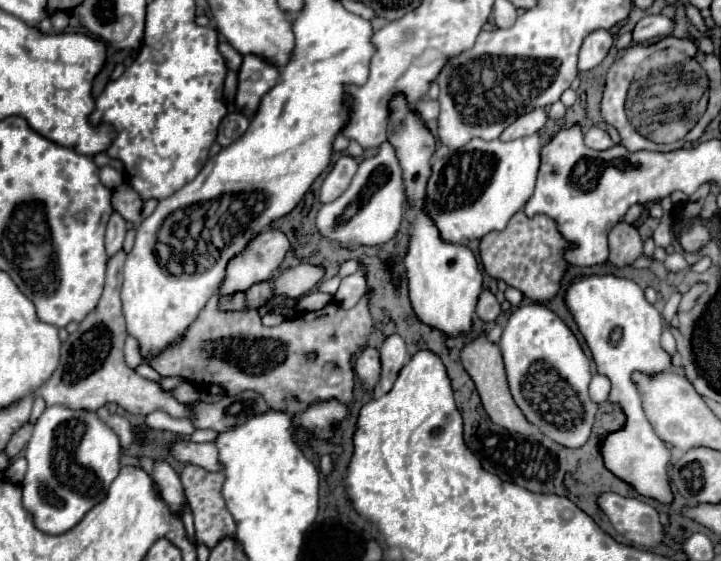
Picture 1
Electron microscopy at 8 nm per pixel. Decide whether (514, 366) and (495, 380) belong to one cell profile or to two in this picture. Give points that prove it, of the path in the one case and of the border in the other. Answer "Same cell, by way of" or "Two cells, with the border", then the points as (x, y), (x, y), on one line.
Two cells, with the border (498, 343), (504, 360), (508, 389), (515, 404), (519, 406), (524, 417), (535, 429), (535, 432)

